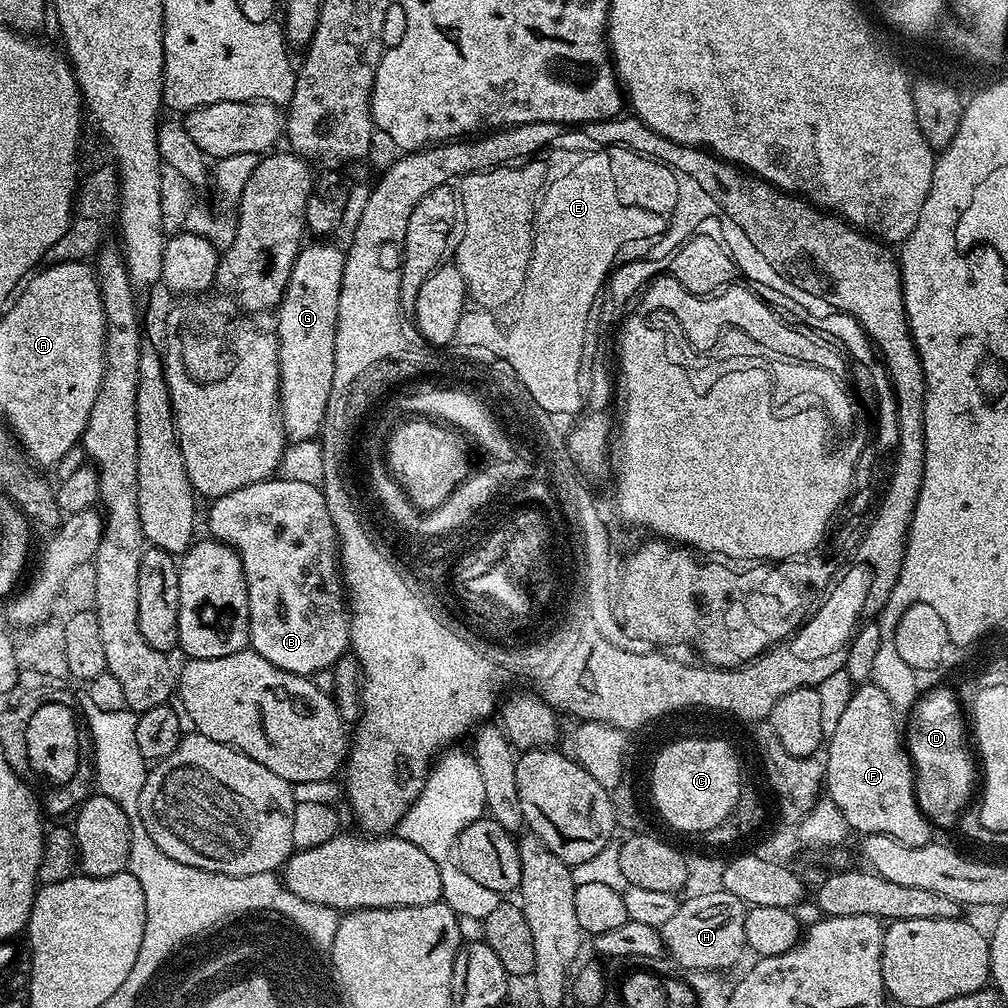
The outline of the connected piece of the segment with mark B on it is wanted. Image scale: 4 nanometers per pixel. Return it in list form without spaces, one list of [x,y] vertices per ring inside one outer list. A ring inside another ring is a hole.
[[[283,478],[259,480],[242,490],[215,497],[208,508],[207,535],[235,548],[244,563],[248,587],[248,638],[251,651],[262,654],[287,672],[315,677],[315,672],[331,669],[349,651],[350,608],[342,583],[338,545],[326,498],[317,485],[290,482]]]

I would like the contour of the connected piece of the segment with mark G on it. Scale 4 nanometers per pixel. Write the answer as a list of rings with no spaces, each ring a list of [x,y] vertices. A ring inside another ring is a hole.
[[[311,242],[305,243],[301,247],[298,258],[294,262],[294,270],[290,274],[290,282],[286,286],[284,296],[278,305],[280,317],[276,320],[275,335],[278,337],[280,346],[280,402],[278,405],[278,415],[284,430],[284,435],[289,441],[294,440],[314,440],[320,435],[320,430],[324,426],[324,415],[326,414],[326,398],[330,398],[330,382],[334,382],[334,338],[336,337],[336,323],[338,322],[338,298],[340,297],[340,287],[342,286],[342,274],[344,273],[345,249],[332,242]]]

